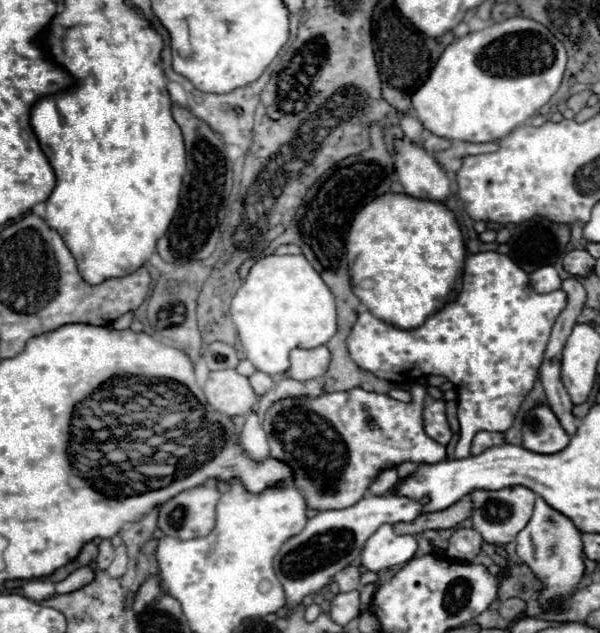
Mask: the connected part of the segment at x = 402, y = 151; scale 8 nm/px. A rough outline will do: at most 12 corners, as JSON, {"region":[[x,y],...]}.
{"region":[[397,140],[395,172],[405,194],[447,202],[451,180],[435,158]]}

